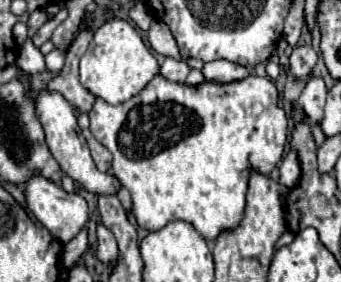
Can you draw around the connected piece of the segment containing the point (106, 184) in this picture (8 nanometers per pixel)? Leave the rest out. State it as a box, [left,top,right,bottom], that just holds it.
[34,89,120,193]

